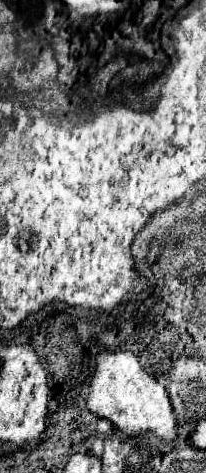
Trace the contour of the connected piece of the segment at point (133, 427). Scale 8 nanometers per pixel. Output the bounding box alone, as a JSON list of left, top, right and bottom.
[87,352,177,444]

